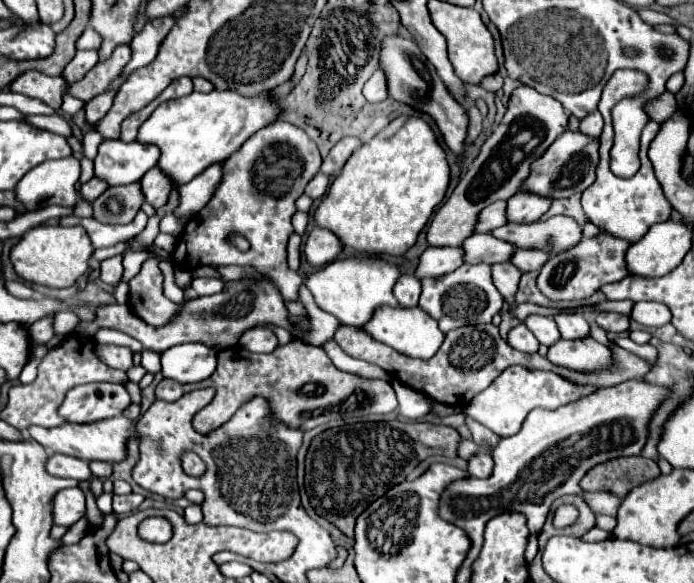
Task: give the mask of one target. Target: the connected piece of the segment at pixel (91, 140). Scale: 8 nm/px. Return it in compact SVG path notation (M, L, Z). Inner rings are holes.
M88 130L84 133L83 139L83 155L90 160L94 160L97 155L97 150L101 142L103 142L103 137L96 130Z

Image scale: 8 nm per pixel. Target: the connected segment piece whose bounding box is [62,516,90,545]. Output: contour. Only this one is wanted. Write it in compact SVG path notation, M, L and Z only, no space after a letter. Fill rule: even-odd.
M84 516L74 525L70 526L66 534L62 537L62 541L65 545L72 545L78 543L82 537L87 533L88 519Z

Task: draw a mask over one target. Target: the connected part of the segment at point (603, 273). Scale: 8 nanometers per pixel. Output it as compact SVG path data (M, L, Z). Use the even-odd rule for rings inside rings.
M606 231L598 233L596 237L582 237L582 241L566 251L560 251L552 255L544 267L538 273L538 285L540 291L552 299L552 301L562 301L562 299L584 299L590 297L594 291L598 291L606 283L620 281L628 277L628 267L626 267L626 251L632 243L620 237L614 237Z

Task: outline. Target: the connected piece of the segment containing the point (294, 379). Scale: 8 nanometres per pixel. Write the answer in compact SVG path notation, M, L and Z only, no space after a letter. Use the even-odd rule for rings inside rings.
M300 339L290 341L288 345L278 345L272 353L268 355L252 355L246 353L240 347L224 349L218 353L218 367L216 371L200 381L200 383L178 383L174 379L162 379L162 383L156 387L156 397L164 401L176 401L184 393L192 389L204 389L204 387L216 387L216 397L212 399L210 405L200 409L194 417L194 427L200 433L208 433L220 425L224 425L242 405L244 401L252 399L254 395L262 395L270 401L274 417L280 421L286 421L290 427L300 427L308 429L310 425L310 415L316 409L332 409L340 407L350 399L350 395L358 397L356 409L362 415L370 413L390 413L398 407L396 393L388 381L382 379L362 379L352 373L344 373L332 365L328 355L324 353L322 347L308 345Z

